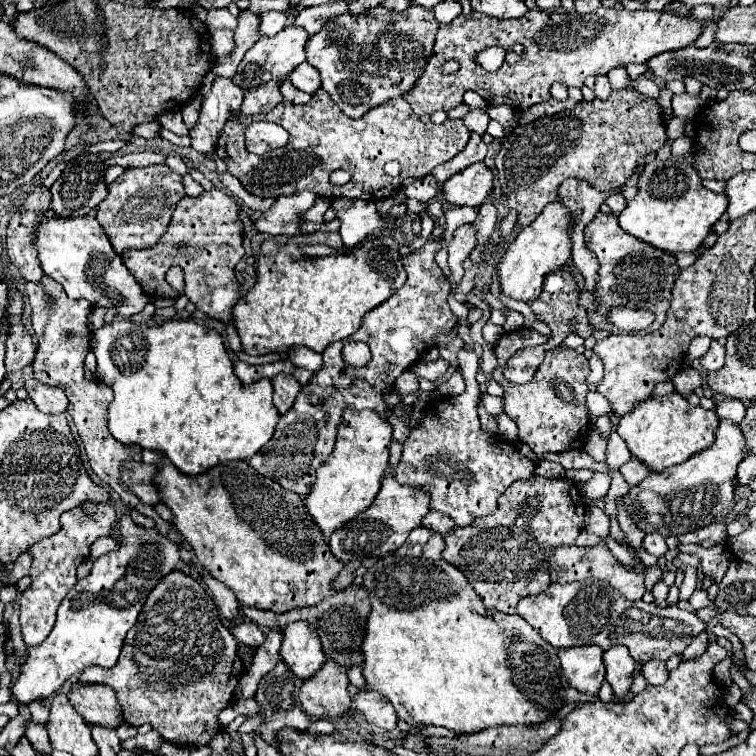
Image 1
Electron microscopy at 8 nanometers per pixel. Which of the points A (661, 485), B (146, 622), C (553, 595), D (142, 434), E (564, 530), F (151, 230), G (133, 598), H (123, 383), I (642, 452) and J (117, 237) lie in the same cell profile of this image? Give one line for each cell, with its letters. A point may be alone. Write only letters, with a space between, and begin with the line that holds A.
A
B
C
D H
E
F J
G
I

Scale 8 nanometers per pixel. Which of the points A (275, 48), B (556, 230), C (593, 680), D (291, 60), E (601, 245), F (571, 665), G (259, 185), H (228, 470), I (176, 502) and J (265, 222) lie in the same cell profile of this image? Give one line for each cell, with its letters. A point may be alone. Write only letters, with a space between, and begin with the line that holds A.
A D
B
C F
E
G
H I
J

